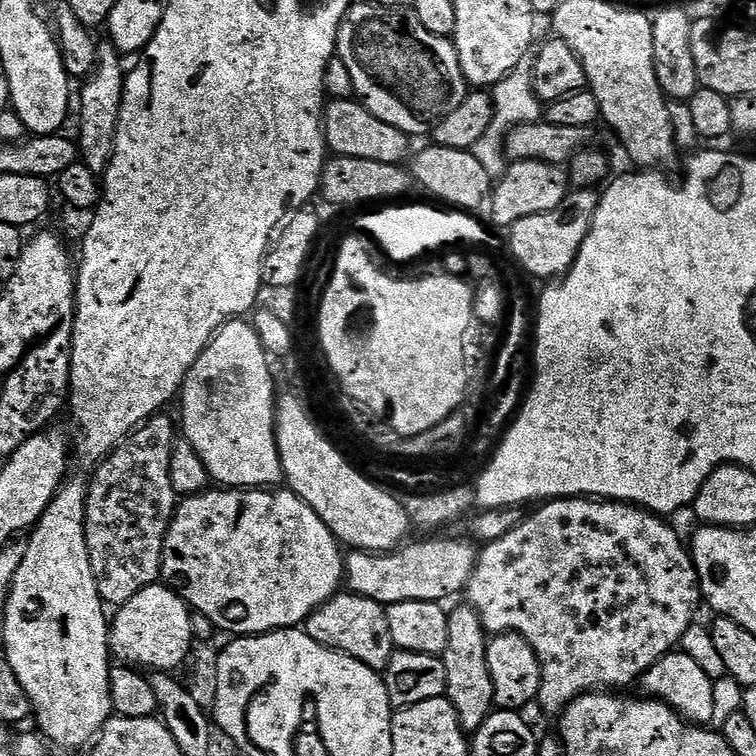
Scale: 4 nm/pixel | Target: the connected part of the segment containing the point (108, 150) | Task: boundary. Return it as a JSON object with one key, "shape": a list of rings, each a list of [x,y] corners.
{"shape":[[[104,42],[96,49],[96,69],[91,76],[83,81],[84,89],[80,92],[80,136],[78,135],[78,156],[79,159],[96,176],[103,177],[107,172],[114,146],[116,145],[116,135],[118,134],[118,118],[120,117],[120,107],[124,97],[124,82],[126,73],[124,73],[124,64],[121,53],[117,52],[111,42]]]}

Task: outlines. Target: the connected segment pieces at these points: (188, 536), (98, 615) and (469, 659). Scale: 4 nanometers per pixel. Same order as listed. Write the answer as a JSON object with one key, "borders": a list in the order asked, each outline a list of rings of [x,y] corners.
{"borders":[[[[205,490],[196,496],[181,499],[176,505],[176,512],[172,516],[172,525],[166,534],[166,542],[162,550],[160,575],[163,583],[173,587],[183,595],[192,612],[201,612],[210,618],[210,622],[221,633],[232,632],[233,637],[260,636],[263,632],[278,632],[281,628],[294,628],[303,625],[308,615],[318,610],[331,596],[337,595],[344,584],[344,557],[342,545],[336,535],[314,514],[312,507],[305,500],[297,498],[295,492],[272,492],[276,490]]],[[[69,479],[57,492],[27,537],[24,557],[12,575],[6,610],[2,613],[3,655],[30,698],[35,727],[49,745],[57,744],[60,748],[80,748],[84,743],[95,741],[102,725],[113,715],[110,702],[110,620],[107,615],[104,617],[106,605],[98,594],[86,550],[84,511],[87,497],[88,486],[83,479]]],[[[461,602],[449,611],[446,650],[442,657],[446,666],[446,695],[458,714],[460,727],[468,734],[475,734],[496,708],[494,682],[490,682],[490,666],[486,666],[489,639],[489,633],[485,632],[471,604]]]]}

